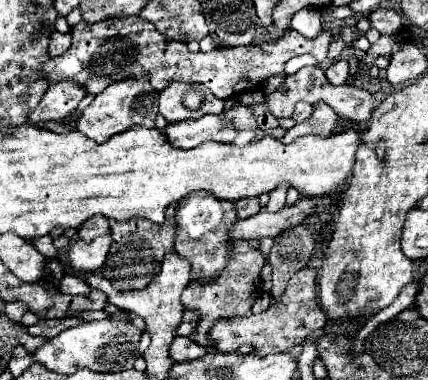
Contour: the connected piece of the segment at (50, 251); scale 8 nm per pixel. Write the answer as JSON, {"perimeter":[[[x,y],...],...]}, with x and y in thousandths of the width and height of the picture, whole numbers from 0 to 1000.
{"perimeter":[[[100,618],[100,624],[82,624],[82,629],[72,629],[72,639],[86,650],[86,661],[96,661],[105,676],[129,676],[129,666],[133,666],[133,655],[124,650],[124,639],[119,639],[119,624],[114,618]]]}

